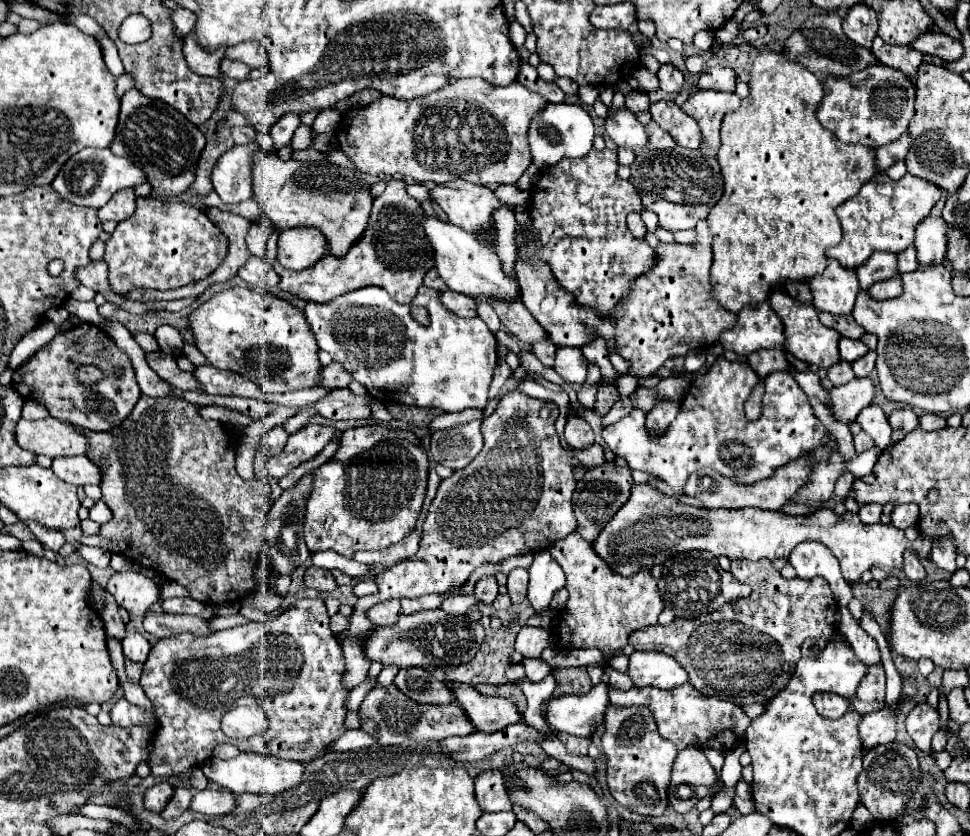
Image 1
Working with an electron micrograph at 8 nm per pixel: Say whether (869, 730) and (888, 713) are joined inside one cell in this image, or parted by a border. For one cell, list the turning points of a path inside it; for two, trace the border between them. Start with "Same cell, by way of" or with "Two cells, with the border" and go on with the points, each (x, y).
Same cell, by way of (881, 725)

